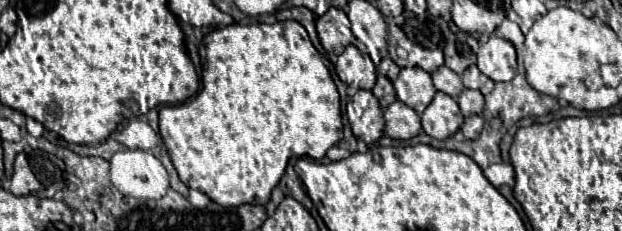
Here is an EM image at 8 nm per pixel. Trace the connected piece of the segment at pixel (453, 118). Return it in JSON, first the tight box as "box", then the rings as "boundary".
{"box":[422,92,464,140],"boundary":[[[436,92],[434,100],[428,104],[428,108],[422,114],[424,132],[438,140],[450,138],[462,126],[462,122],[464,116],[458,108],[458,102],[444,92]]]}

